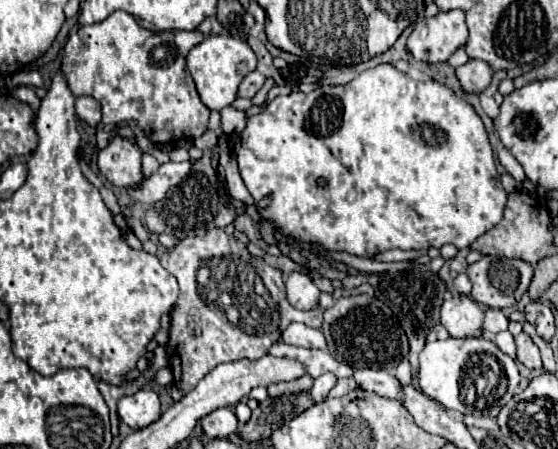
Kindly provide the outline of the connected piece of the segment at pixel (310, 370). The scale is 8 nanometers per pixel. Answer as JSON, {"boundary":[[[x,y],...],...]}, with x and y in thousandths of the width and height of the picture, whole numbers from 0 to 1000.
{"boundary":[[[498,759],[484,773],[484,791],[513,795],[513,800],[527,800],[541,808],[548,817],[548,831],[559,840],[573,840],[577,831],[588,831],[588,826],[595,826],[602,840],[631,835],[631,817],[602,804],[588,782],[556,782],[556,777],[523,773],[523,768],[513,768],[509,759]]]}

